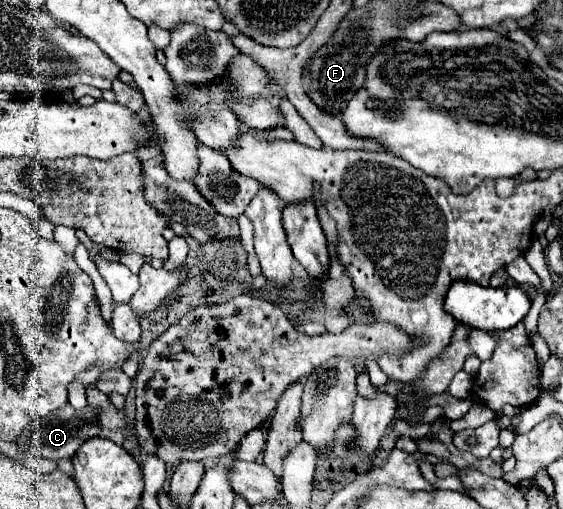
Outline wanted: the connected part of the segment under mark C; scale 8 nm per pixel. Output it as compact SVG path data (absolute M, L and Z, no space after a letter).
M66 403L48 417L42 417L40 421L32 421L32 425L28 425L24 433L20 433L16 445L20 447L20 451L30 451L38 457L60 461L60 459L72 459L76 455L76 449L84 441L98 437L98 433L100 433L100 423L96 421L96 411L92 409L92 405L86 405L82 411L76 411L70 403Z

